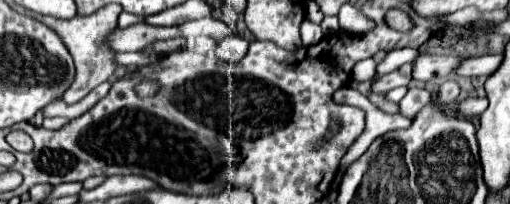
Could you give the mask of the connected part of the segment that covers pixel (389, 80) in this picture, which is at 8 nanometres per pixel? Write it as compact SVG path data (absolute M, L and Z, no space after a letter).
M404 64L394 72L388 72L384 76L380 76L376 82L372 82L370 86L370 94L386 94L388 90L396 88L396 86L406 86L412 78L412 64Z

